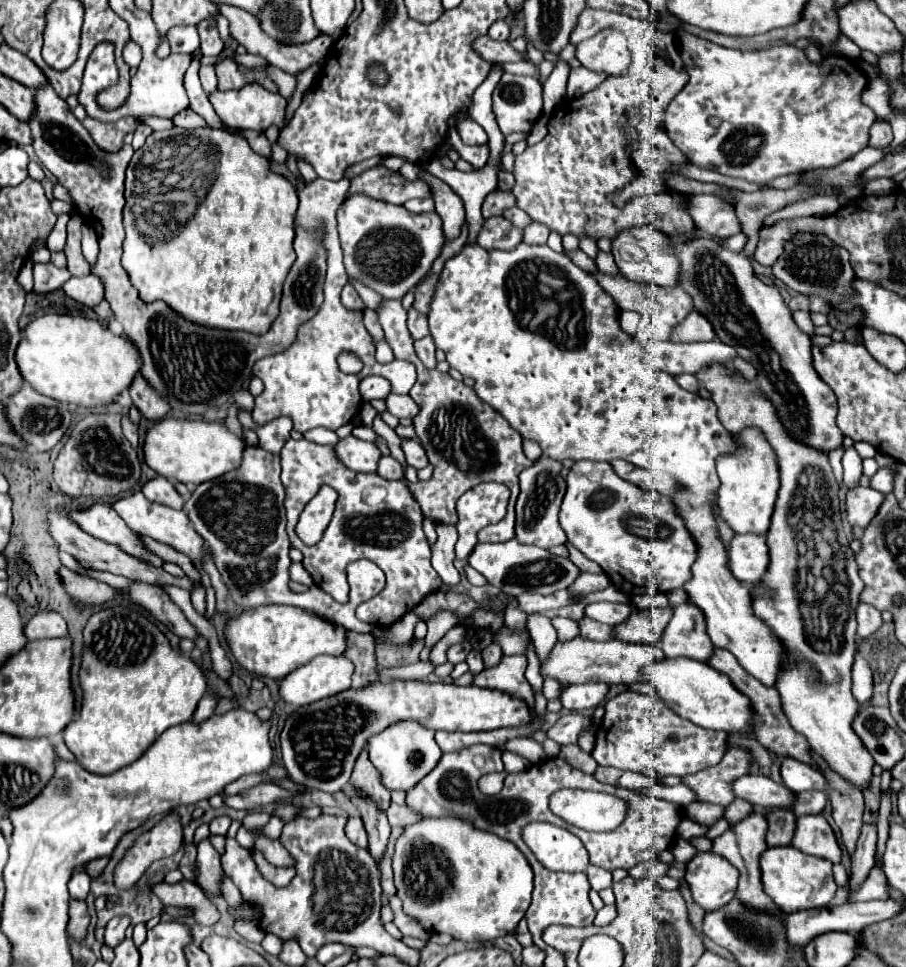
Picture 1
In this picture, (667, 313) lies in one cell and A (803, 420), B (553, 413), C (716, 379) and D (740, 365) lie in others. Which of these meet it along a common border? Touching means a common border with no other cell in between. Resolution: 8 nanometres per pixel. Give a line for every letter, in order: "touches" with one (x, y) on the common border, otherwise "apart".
A: touches (688, 293)
B: touches (607, 292)
C: apart
D: apart

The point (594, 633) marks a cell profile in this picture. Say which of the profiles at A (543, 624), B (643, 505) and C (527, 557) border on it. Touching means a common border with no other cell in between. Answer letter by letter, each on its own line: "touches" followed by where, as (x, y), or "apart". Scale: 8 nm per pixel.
A: apart
B: apart
C: apart

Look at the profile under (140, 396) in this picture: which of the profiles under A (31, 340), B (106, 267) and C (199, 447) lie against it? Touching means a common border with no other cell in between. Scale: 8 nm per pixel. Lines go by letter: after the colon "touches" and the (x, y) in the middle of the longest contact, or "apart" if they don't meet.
A: touches (133, 380)
B: touches (156, 392)
C: touches (162, 419)

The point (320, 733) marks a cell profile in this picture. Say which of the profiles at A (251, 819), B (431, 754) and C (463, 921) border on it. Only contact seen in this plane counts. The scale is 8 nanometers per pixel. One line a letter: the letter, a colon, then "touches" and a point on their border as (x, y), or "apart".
A: apart
B: touches (398, 723)
C: apart

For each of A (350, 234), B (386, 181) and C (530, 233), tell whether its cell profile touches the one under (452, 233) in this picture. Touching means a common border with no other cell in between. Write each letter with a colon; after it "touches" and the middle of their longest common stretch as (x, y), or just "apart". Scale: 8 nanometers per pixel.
A: touches (441, 225)
B: touches (429, 183)
C: apart

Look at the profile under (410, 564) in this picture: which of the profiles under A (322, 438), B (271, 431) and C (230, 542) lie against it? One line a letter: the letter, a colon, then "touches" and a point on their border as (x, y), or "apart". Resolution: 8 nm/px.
A: touches (318, 443)
B: touches (284, 445)
C: touches (349, 588)

